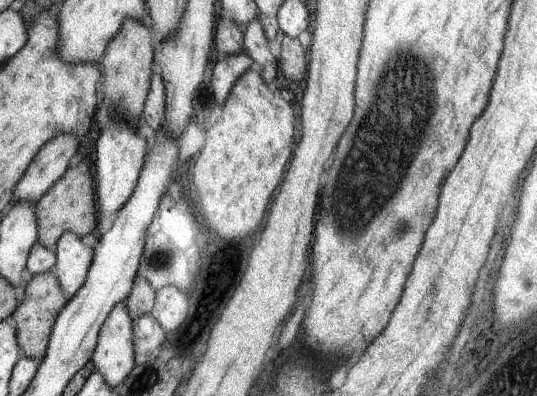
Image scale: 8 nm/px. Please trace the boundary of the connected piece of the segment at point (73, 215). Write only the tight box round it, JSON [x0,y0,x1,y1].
[35,161,97,249]

